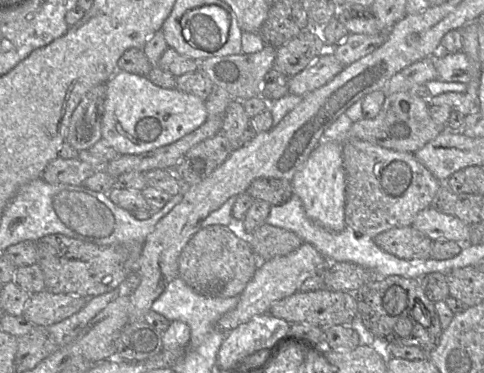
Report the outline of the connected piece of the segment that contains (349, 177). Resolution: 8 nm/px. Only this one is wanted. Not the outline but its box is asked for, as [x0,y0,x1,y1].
[342,139,441,238]

